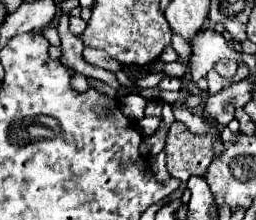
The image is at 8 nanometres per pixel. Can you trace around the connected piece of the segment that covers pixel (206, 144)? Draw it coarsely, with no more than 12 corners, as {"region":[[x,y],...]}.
{"region":[[183,123],[169,127],[167,171],[187,183],[207,175],[223,153],[219,135],[193,135]]}

